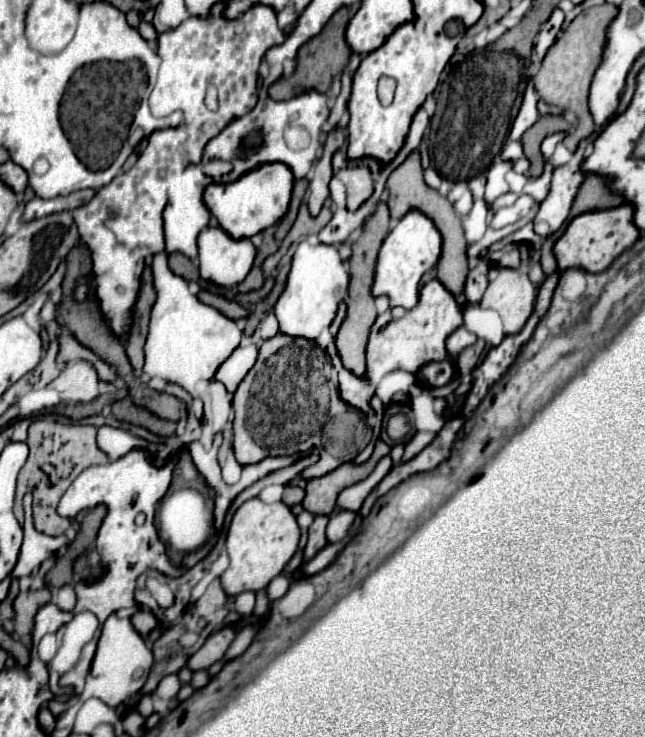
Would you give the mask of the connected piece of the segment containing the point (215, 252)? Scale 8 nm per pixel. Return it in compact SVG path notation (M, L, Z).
M207 227L197 237L199 271L201 277L221 287L241 283L255 259L253 243L245 239L231 239L221 227Z

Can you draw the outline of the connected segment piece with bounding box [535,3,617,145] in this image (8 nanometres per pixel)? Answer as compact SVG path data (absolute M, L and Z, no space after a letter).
M609 3L591 7L583 13L579 13L569 23L569 27L561 33L561 37L549 47L549 51L545 53L545 59L541 63L541 69L535 75L535 91L545 103L563 107L577 115L579 127L573 135L573 139L575 139L573 145L577 145L583 137L587 137L593 131L593 119L587 109L589 83L593 79L597 65L601 63L601 49L605 47L605 33L615 15L617 15L617 7L609 5Z

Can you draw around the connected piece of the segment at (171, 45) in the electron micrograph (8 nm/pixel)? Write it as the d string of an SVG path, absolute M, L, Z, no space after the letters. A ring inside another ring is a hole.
M217 3L211 7L207 17L189 17L185 19L179 27L165 31L159 35L157 41L157 55L161 57L161 67L157 73L157 83L155 89L151 91L149 105L177 105L183 113L183 121L177 127L171 129L159 129L149 135L145 151L139 155L137 163L127 171L119 173L109 185L101 187L95 197L83 205L73 209L73 221L79 229L81 239L87 243L93 259L93 275L95 275L95 285L97 285L97 297L101 301L101 309L107 315L111 329L115 331L117 337L125 339L127 331L131 327L131 309L137 299L139 291L139 277L145 267L145 257L153 253L161 253L165 249L165 239L163 239L163 207L167 201L169 188L181 181L187 165L199 163L203 155L203 147L211 137L215 137L233 117L241 117L253 109L257 103L257 69L267 53L267 49L281 45L285 41L285 35L277 27L277 17L275 11L267 5L253 5L243 13L241 19L227 19L225 13L227 3ZM209 85L215 85L219 89L219 111L209 111L203 103L205 91ZM175 171L184 171L178 175L172 175Z

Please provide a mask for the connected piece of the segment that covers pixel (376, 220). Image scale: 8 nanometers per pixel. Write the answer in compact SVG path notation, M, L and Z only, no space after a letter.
M379 201L375 213L365 221L365 227L363 227L359 239L351 245L353 253L349 257L349 267L351 267L351 271L349 271L349 305L347 305L345 321L339 327L339 333L335 337L335 345L337 345L343 365L359 377L365 375L365 345L367 345L369 329L371 329L373 321L377 319L375 299L371 295L371 283L373 283L373 269L375 269L377 253L381 249L381 241L387 235L387 227L389 227L389 209L383 201Z

